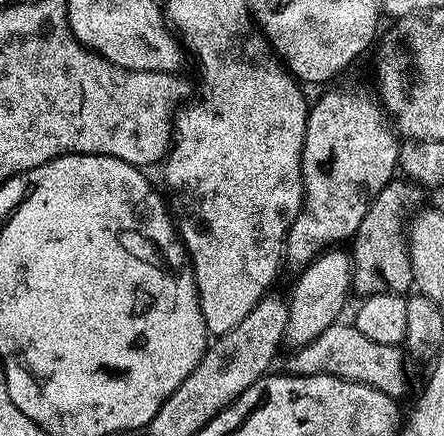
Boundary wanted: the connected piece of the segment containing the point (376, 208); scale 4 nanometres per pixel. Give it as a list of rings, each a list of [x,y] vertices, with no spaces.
[[[402,176],[385,184],[385,188],[377,192],[373,204],[365,212],[365,220],[361,220],[361,228],[357,228],[349,246],[353,265],[351,280],[356,295],[388,292],[406,295],[412,289],[415,277],[411,271],[409,223],[424,205],[423,194],[424,187],[416,186],[414,182]]]

